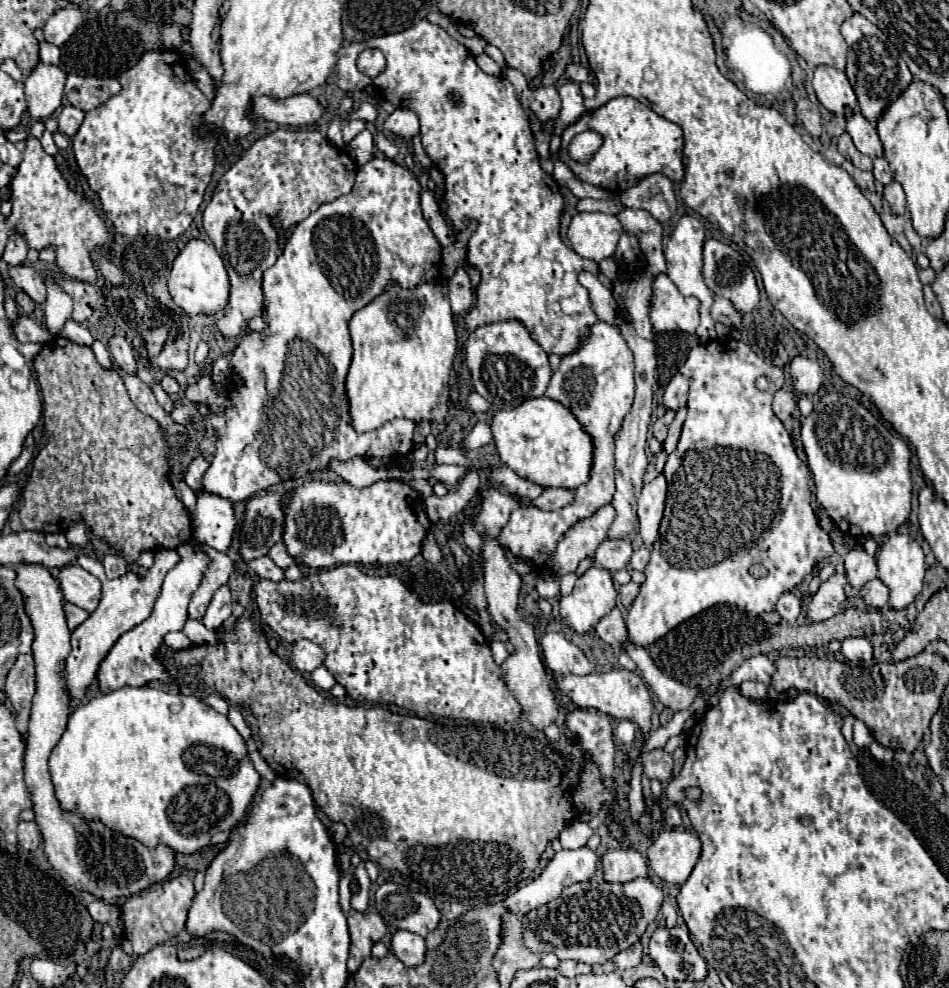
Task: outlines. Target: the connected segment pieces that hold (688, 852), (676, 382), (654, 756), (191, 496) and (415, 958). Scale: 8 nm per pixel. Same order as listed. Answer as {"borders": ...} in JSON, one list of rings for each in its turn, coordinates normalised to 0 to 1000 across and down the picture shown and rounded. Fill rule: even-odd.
{"borders":[[[[720,838],[699,840],[684,856],[682,870],[688,883],[703,895],[718,897],[739,868],[739,850]]],[[[713,377],[701,393],[701,401],[699,401],[701,413],[713,415],[715,411],[722,411],[724,399],[726,399],[726,385],[718,377]]],[[[699,757],[675,765],[675,773],[678,773],[680,785],[684,785],[686,789],[703,791],[709,783],[709,765],[703,763]]],[[[191,488],[191,506],[195,510],[195,514],[199,516],[199,520],[203,520],[203,512],[205,512],[205,506],[208,506],[208,500],[195,490]]],[[[418,941],[414,945],[414,966],[429,978],[439,980],[448,974],[448,951],[442,945],[431,945],[427,941]]]]}

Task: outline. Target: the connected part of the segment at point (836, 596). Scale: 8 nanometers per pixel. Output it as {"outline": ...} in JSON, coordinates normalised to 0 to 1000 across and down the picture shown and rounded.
{"outline":[[[878,581],[874,587],[865,591],[861,601],[850,613],[850,623],[855,630],[865,630],[876,623],[880,623],[888,609],[893,607],[890,603],[890,593],[893,593],[893,583],[890,581]]]}

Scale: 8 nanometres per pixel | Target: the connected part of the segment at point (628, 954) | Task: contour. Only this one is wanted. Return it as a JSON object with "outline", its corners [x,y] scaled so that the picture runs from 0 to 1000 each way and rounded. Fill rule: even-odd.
{"outline":[[[669,953],[665,960],[652,964],[646,974],[654,980],[654,982],[661,982],[661,980],[667,980],[675,974],[675,968],[678,968],[678,960],[675,960],[675,953]]]}

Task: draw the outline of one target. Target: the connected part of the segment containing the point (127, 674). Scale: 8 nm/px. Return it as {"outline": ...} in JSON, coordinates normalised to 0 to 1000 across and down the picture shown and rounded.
{"outline":[[[191,551],[187,555],[187,559],[191,561],[191,569],[182,577],[178,577],[178,581],[174,583],[170,601],[168,601],[165,609],[163,609],[163,615],[161,615],[159,623],[153,630],[144,632],[142,636],[134,638],[119,652],[119,656],[113,660],[113,664],[106,668],[104,678],[102,678],[102,694],[104,694],[106,702],[123,698],[130,692],[134,692],[134,694],[153,694],[153,692],[165,688],[165,690],[172,690],[172,692],[197,694],[210,706],[218,706],[220,704],[220,700],[216,696],[197,692],[191,686],[180,686],[180,682],[176,680],[176,676],[172,674],[172,670],[165,666],[168,656],[172,654],[172,646],[178,640],[182,640],[182,638],[193,638],[195,628],[197,628],[197,611],[201,607],[201,601],[208,597],[208,593],[210,593],[210,589],[214,585],[214,579],[216,579],[216,575],[220,571],[220,563],[214,561],[214,559],[203,559],[199,551]]]}

